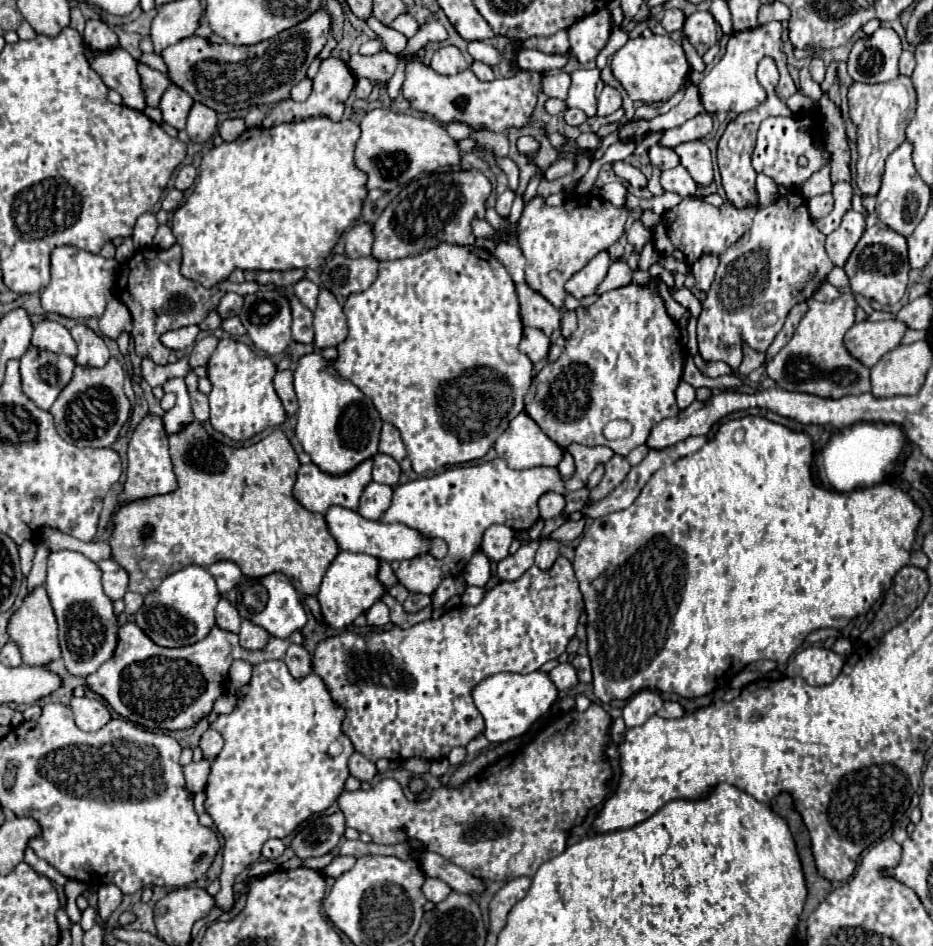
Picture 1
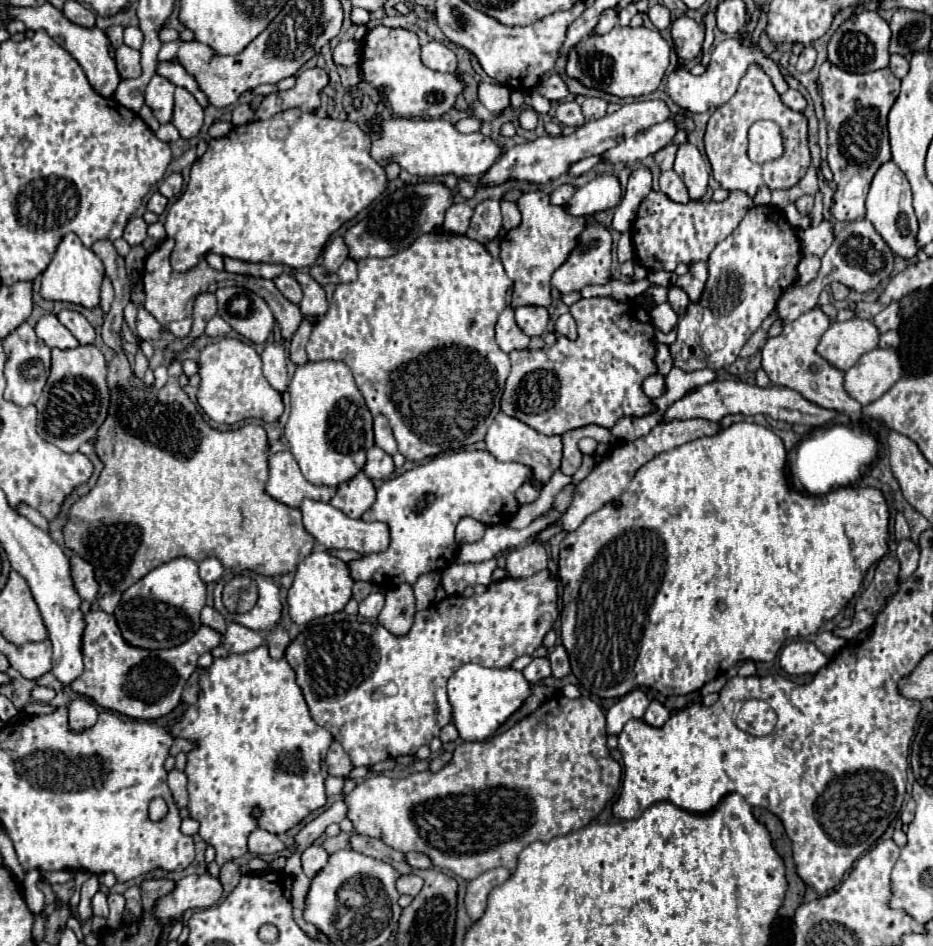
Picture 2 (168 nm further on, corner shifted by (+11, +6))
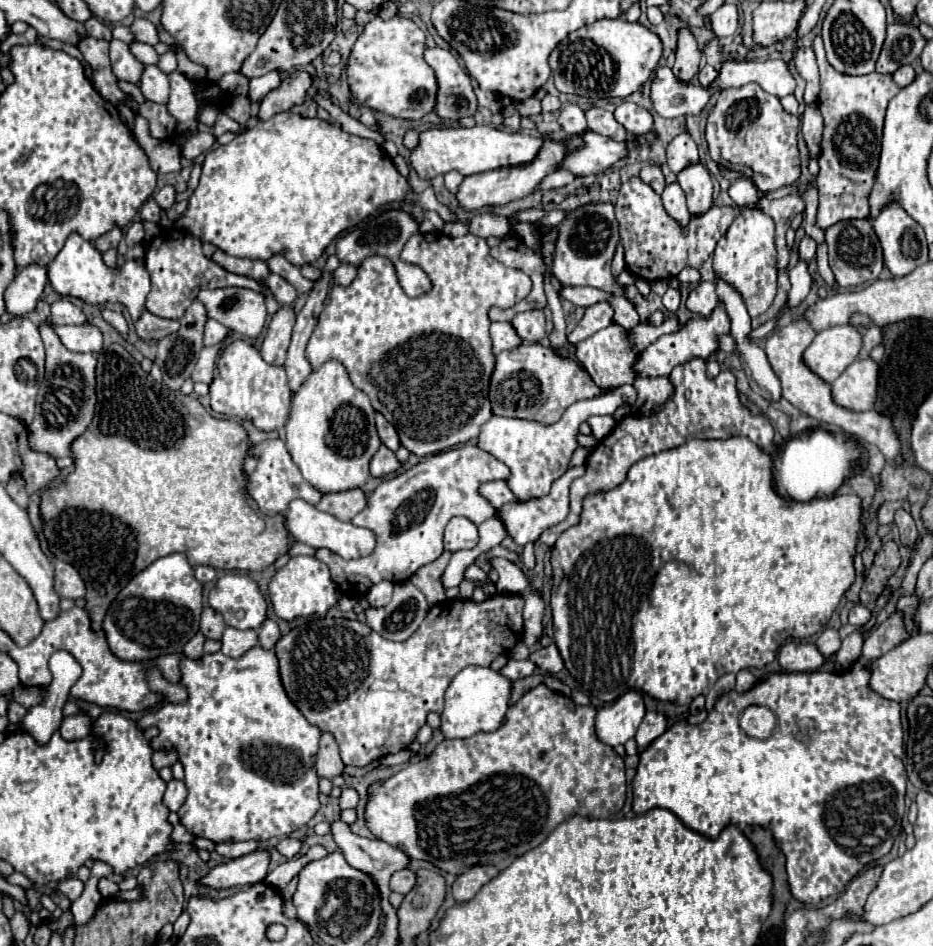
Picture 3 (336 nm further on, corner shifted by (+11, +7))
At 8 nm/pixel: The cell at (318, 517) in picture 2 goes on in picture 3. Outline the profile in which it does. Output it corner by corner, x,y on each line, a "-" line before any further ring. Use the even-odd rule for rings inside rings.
297,499
297,501
291,501
287,511
285,511
285,527
287,527
287,533
289,537
293,537
295,541
299,543
305,543
313,549
331,549
333,553
345,557
345,559
359,559
359,557
367,557
373,547
375,547
375,533
369,531
369,529
363,529
363,527
355,527
351,523
343,523
339,521
337,517
329,515
329,513
323,513
319,511
317,507

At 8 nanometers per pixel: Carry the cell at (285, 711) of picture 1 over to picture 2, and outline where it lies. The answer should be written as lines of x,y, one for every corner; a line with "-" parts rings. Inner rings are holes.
259,646
245,654
229,654
227,658
215,658
213,666
199,672
199,702
189,706
183,720
175,724
173,736
191,738
197,736
199,748
187,754
185,774
189,778
189,814
199,820
201,838
215,848
215,862
223,866
233,858
241,858
247,852
247,836
255,828
263,828
271,834
283,834
301,822
313,810
325,806
325,754
333,742
333,736
317,726
309,714
307,702
297,686
297,674
285,658
273,660
267,646
-
259,806
263,816
253,820
251,810

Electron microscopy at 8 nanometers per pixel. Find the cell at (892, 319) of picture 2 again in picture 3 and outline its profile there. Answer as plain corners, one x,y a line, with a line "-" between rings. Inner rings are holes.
873,325
873,327
869,327
869,329
863,333
863,349
859,351
859,357
857,357
857,359
865,359
865,357
869,357
871,349
877,347
879,343
881,343
881,329

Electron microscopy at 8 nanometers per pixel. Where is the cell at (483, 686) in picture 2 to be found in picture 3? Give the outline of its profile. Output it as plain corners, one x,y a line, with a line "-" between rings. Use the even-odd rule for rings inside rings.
465,667
455,675
445,693
445,709
441,713
439,731
445,739
465,739
481,731
497,731
509,707
509,697
511,681
507,677
489,667

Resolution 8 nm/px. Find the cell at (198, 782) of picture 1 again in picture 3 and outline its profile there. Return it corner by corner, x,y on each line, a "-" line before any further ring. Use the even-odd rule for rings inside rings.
171,779
167,783
167,789
165,789
165,795
163,795
163,801
165,805
171,809
171,811
179,811
179,807
185,803
185,797
187,797
187,787
183,781
177,781
177,779

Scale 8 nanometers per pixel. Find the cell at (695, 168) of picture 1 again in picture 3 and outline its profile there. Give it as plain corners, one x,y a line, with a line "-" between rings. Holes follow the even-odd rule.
691,165
677,175
677,181
687,197
687,207
693,217
707,213
713,205
713,181
705,165

